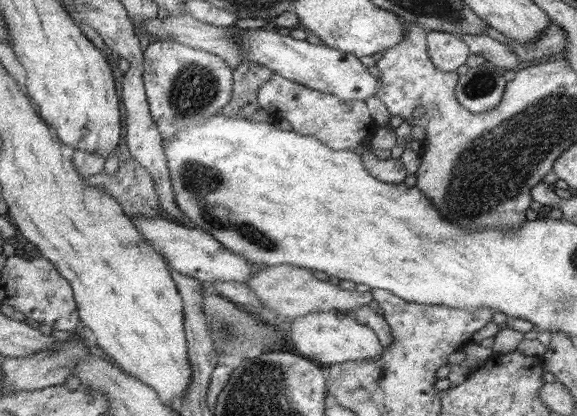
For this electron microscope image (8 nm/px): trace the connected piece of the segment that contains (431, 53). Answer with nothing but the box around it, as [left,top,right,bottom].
[427,31,471,71]

